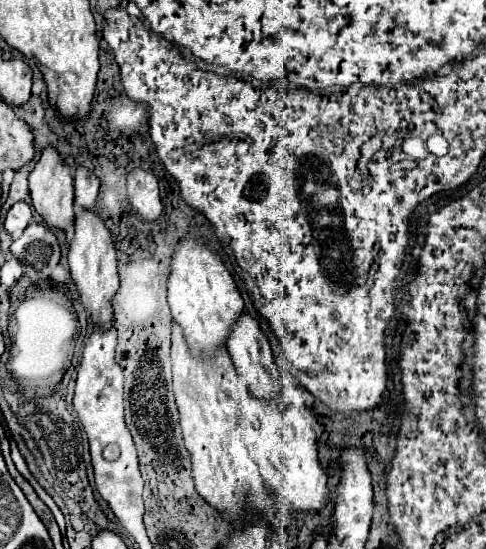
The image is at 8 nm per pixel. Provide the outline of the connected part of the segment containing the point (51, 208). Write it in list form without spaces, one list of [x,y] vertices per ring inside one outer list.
[[[47,147],[43,151],[39,163],[29,173],[29,191],[31,191],[31,199],[33,199],[33,209],[45,219],[47,225],[61,229],[61,231],[67,231],[69,227],[73,227],[73,219],[75,219],[73,177],[71,177],[71,169],[59,159],[59,153],[53,147]]]

